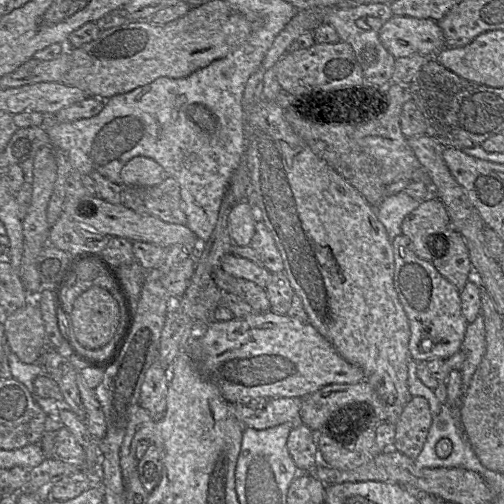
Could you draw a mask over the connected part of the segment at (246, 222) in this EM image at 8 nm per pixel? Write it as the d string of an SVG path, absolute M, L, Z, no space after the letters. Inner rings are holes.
M246 200L237 202L229 212L228 230L233 244L249 246L258 220L257 213Z

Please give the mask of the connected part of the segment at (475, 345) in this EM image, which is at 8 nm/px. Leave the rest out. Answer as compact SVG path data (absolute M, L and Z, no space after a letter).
M482 315L468 324L461 350L465 353L465 361L460 370L464 395L486 352L486 332Z

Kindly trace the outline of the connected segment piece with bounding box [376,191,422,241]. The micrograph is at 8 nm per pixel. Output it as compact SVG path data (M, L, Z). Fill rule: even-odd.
M405 191L395 195L385 195L376 211L377 217L384 225L391 241L402 235L402 223L405 217L414 211L421 202L410 197Z

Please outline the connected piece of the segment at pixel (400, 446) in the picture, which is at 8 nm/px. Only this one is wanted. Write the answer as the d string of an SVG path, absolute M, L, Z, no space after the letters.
M421 396L412 397L395 425L393 449L415 460L423 449L431 423L428 401Z

